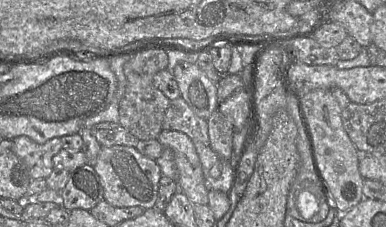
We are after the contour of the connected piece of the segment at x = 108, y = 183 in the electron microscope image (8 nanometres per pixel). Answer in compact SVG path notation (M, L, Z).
M102 147L93 165L99 175L104 191L104 200L115 207L140 206L155 208L158 199L159 181L162 177L157 162L142 155L136 147Z

